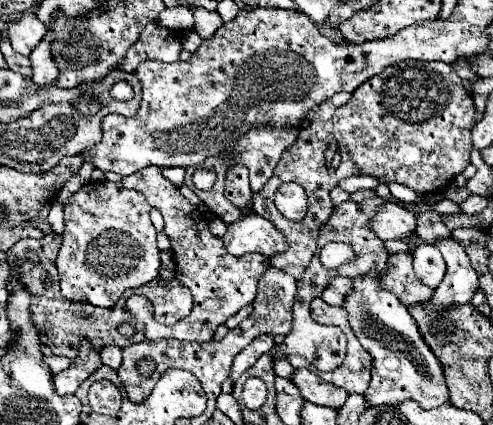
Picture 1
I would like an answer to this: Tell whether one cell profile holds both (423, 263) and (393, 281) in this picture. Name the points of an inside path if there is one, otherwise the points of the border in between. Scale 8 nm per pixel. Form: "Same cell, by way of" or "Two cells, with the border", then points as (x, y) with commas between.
Two cells, with the border (412, 253), (412, 268), (414, 274), (416, 275), (416, 278), (422, 284), (425, 284), (426, 286), (429, 286), (430, 288), (434, 289)

